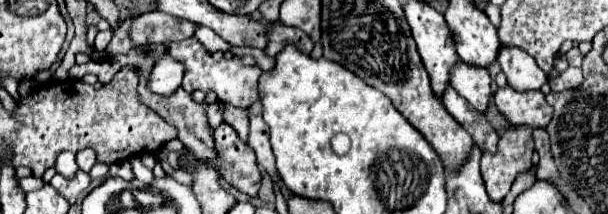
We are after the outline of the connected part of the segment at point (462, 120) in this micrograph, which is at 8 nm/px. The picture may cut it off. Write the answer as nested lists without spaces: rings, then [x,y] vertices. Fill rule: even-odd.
[[[450,85],[442,95],[442,103],[452,113],[452,117],[472,135],[474,143],[482,151],[492,151],[492,153],[496,151],[496,143],[498,143],[496,129],[486,121],[484,115],[480,115],[480,111],[468,107],[464,97],[460,97]]]

